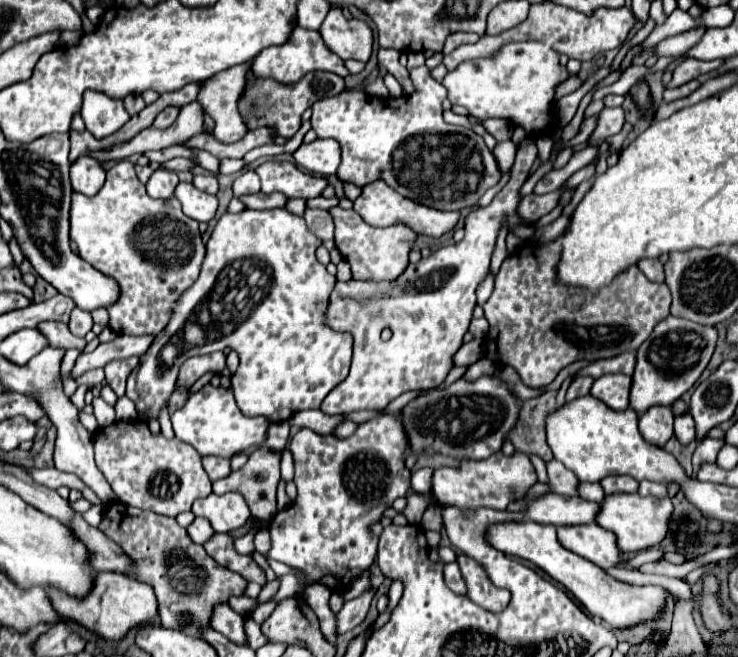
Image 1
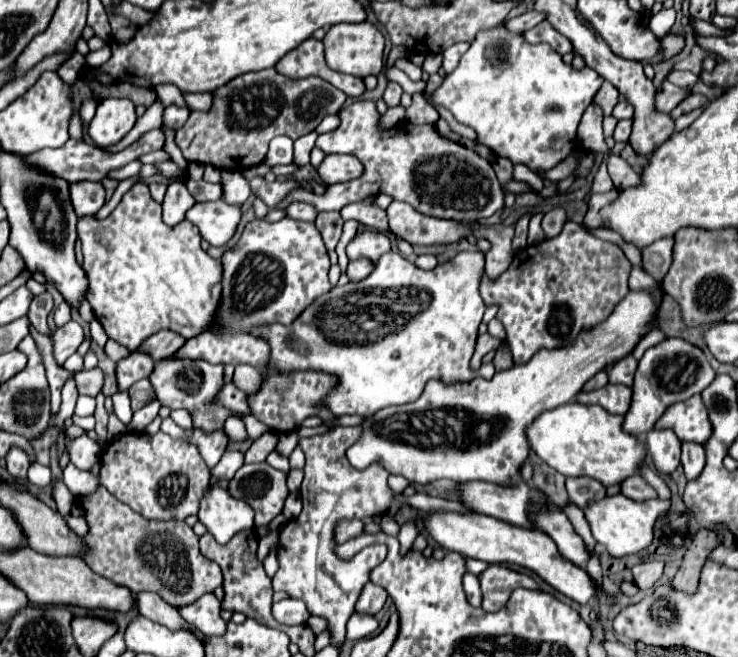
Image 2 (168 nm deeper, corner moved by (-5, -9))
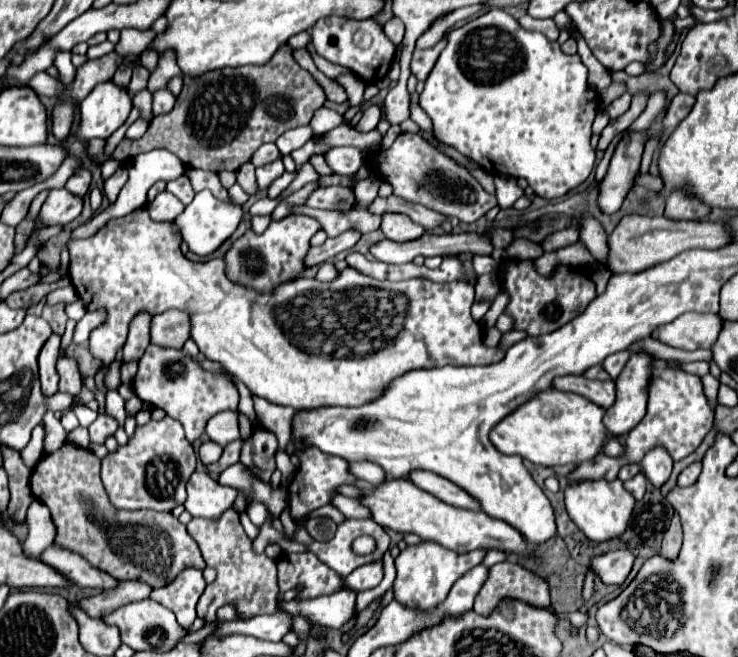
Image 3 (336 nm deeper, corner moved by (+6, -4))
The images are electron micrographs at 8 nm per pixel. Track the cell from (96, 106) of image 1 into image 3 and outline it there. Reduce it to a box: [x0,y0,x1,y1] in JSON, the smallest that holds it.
[78,82,132,140]

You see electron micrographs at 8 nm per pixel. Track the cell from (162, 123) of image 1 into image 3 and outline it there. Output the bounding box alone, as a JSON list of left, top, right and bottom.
[152,88,176,116]

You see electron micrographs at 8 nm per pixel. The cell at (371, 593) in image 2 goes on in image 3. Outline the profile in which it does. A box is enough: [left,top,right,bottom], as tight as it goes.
[346,560,382,592]

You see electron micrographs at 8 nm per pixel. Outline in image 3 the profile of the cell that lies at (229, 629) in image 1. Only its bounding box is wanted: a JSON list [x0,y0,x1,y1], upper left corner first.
[150,568,206,628]

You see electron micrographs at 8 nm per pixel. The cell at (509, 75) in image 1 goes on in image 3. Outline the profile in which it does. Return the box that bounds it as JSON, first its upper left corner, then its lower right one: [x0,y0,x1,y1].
[419,8,598,200]

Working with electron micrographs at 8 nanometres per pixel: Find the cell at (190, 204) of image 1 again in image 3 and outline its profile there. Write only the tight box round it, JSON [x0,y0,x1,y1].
[174,190,242,256]

